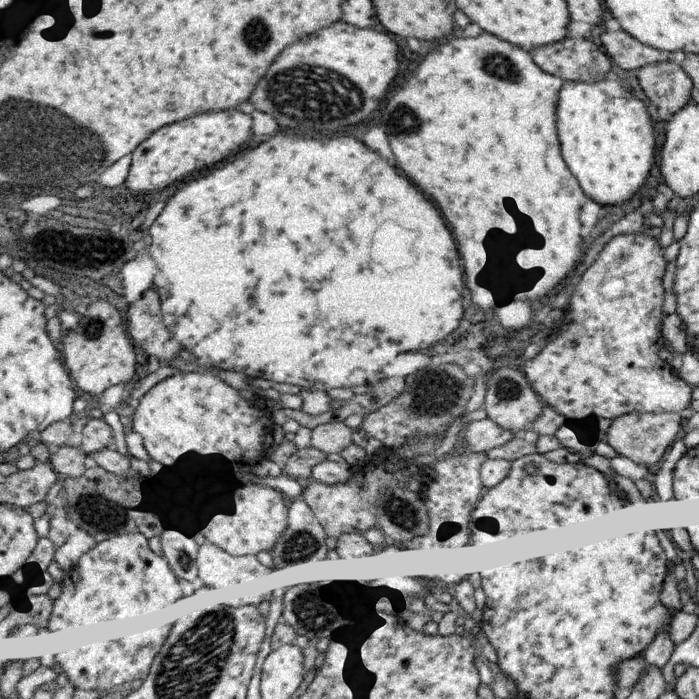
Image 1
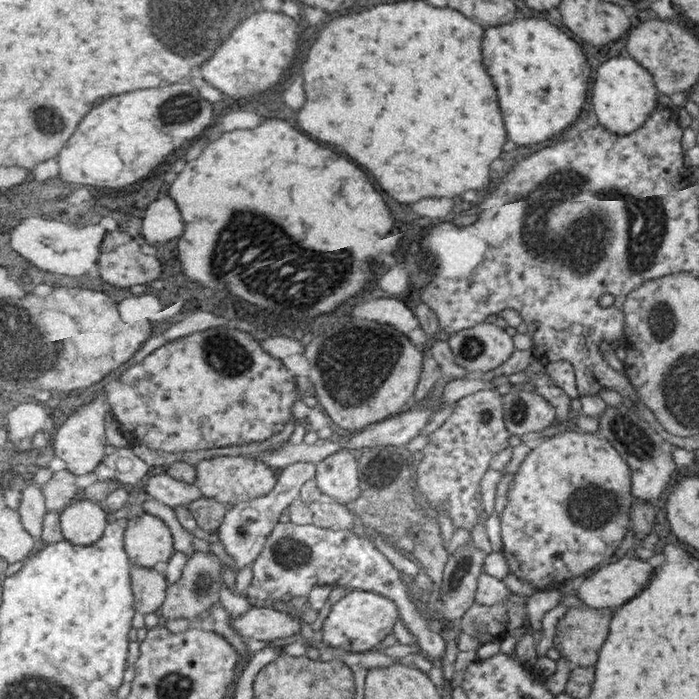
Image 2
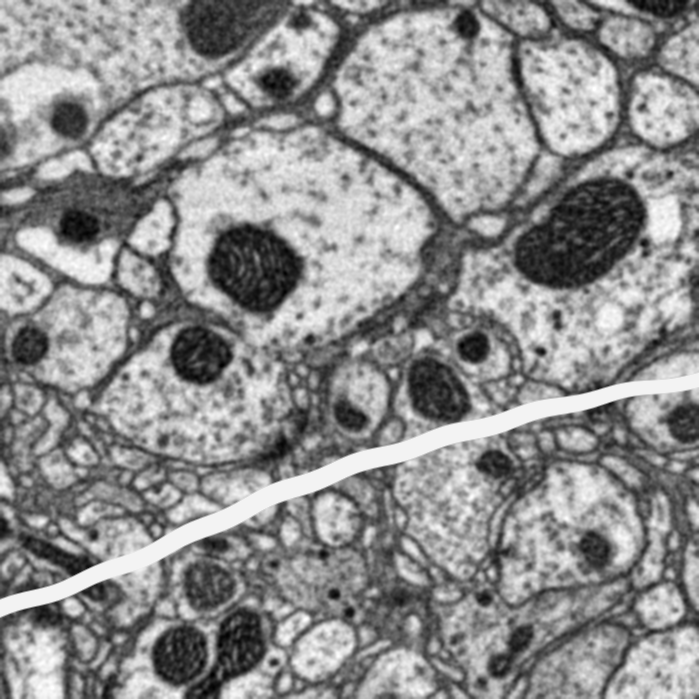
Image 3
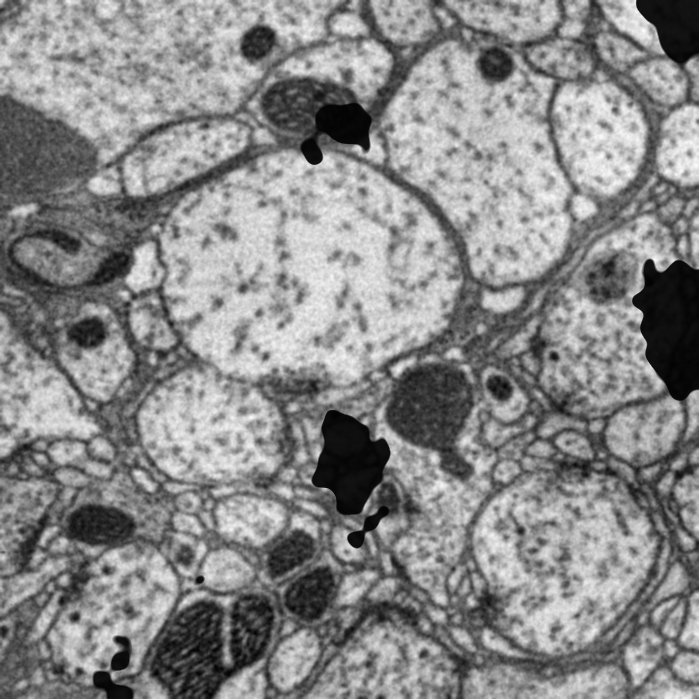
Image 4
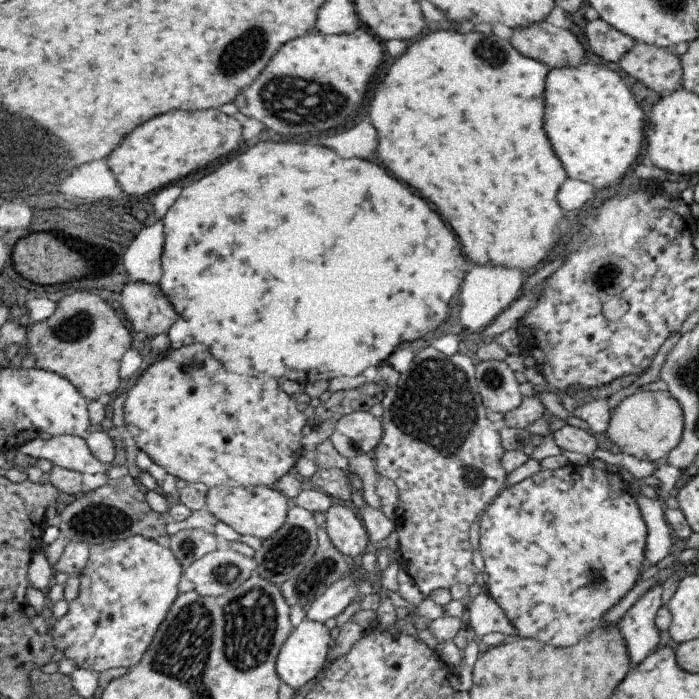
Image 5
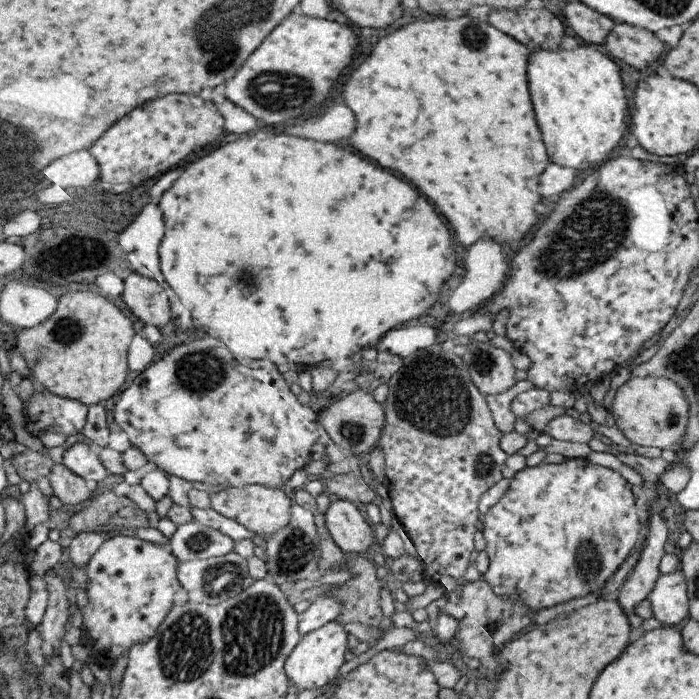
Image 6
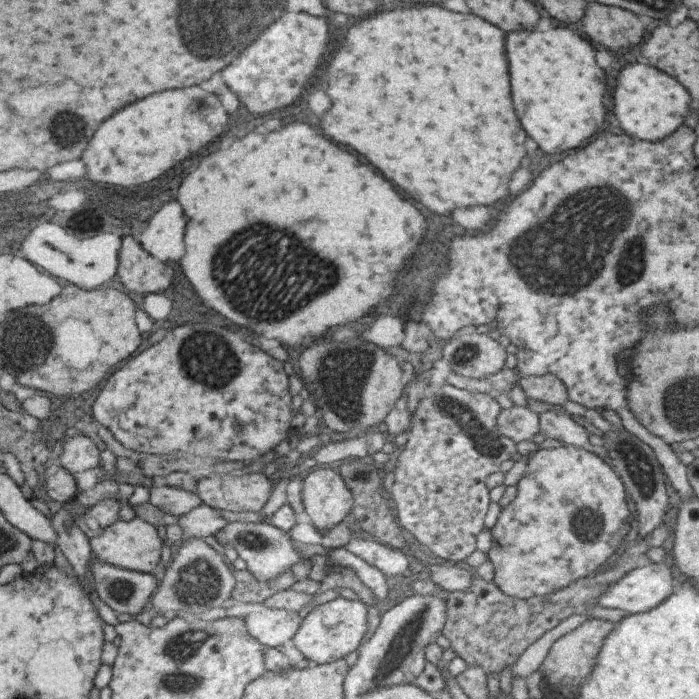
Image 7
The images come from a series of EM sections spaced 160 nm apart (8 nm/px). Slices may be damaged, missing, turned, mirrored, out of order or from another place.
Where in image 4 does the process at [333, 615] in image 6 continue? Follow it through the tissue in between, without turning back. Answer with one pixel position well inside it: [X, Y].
[354, 586]

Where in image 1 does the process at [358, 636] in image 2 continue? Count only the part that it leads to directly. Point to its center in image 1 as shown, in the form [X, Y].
[283, 672]

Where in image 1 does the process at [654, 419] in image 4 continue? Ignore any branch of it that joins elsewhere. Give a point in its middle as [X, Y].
[642, 437]

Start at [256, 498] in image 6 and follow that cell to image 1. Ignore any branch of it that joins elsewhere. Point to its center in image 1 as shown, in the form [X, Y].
[248, 519]

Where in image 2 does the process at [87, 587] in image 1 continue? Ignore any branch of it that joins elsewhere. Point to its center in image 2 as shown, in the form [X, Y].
[150, 542]

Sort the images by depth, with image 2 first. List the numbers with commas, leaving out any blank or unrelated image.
2, 7, 3, 6, 5, 4, 1

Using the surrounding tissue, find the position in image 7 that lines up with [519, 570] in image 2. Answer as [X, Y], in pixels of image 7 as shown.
[508, 573]

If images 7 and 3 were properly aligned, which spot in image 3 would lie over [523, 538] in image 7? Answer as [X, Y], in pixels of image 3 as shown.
[525, 546]

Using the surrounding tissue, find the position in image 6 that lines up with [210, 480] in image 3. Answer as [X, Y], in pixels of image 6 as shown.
[218, 494]

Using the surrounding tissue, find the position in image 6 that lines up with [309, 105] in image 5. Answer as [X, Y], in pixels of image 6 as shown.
[303, 99]

